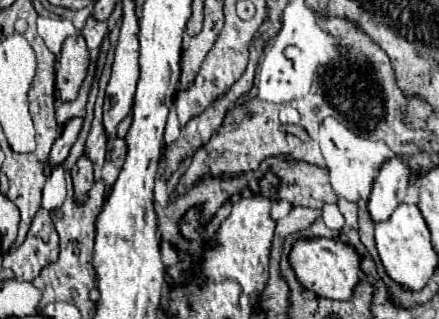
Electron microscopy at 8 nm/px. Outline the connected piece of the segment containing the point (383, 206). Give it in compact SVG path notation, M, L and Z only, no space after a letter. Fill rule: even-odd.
M390 158L378 172L374 180L372 194L368 198L368 212L372 222L388 220L394 208L404 200L410 182L410 170L404 160Z

